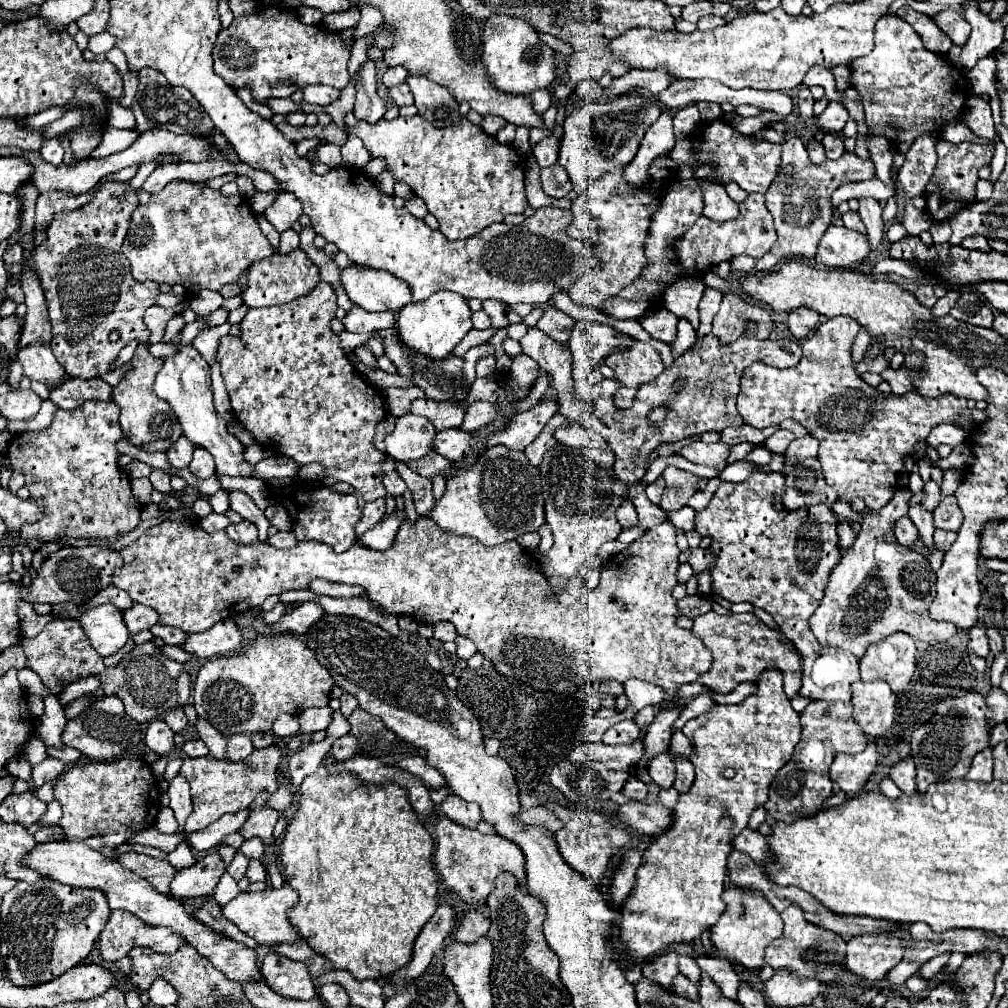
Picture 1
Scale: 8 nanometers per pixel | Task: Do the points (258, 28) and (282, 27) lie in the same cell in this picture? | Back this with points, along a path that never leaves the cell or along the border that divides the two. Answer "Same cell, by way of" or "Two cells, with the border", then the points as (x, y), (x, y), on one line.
Same cell, by way of (270, 31)

